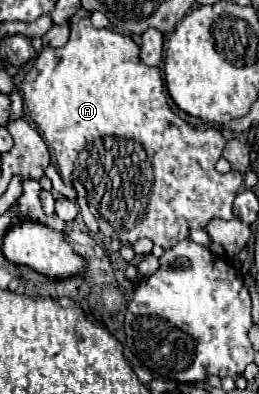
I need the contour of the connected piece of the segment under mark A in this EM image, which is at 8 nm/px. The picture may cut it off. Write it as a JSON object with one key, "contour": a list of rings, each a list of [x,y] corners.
{"contour":[[[82,17],[78,23],[74,23],[70,27],[70,39],[64,47],[52,49],[52,47],[44,47],[40,51],[40,55],[36,57],[32,69],[26,73],[22,85],[22,95],[24,95],[24,105],[28,107],[28,113],[32,117],[32,121],[38,127],[38,133],[44,137],[44,141],[48,143],[48,147],[52,147],[54,157],[56,157],[56,165],[60,169],[62,179],[72,179],[82,183],[82,187],[86,189],[86,199],[90,201],[88,207],[92,211],[92,215],[98,219],[100,231],[104,237],[108,239],[118,239],[122,243],[136,243],[142,237],[152,239],[156,245],[160,245],[162,249],[170,249],[174,247],[178,241],[186,239],[190,229],[204,229],[212,219],[220,217],[220,219],[232,219],[232,203],[236,197],[238,187],[242,185],[242,175],[238,171],[228,171],[228,173],[218,173],[214,169],[216,161],[222,157],[222,149],[226,145],[224,135],[218,129],[196,129],[194,125],[190,125],[188,121],[180,119],[168,105],[168,97],[164,93],[164,81],[162,81],[162,73],[158,67],[146,67],[140,61],[140,47],[132,41],[132,37],[110,31],[110,29],[96,29],[90,23],[90,17]]]}

